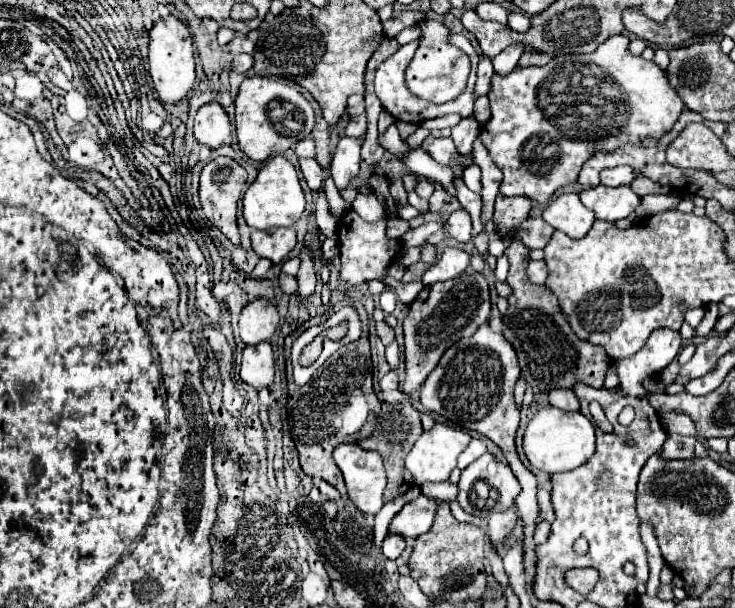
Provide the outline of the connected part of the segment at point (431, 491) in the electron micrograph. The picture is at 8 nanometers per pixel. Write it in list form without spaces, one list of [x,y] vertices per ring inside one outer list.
[[[444,480],[444,482],[424,482],[420,486],[420,490],[426,494],[426,496],[432,496],[440,502],[450,502],[450,500],[456,500],[456,484],[452,484],[450,480]]]

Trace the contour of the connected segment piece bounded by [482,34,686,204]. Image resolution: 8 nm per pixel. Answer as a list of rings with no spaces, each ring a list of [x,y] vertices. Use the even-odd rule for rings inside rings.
[[[612,36],[596,48],[592,54],[566,54],[552,58],[546,66],[520,68],[516,66],[508,76],[494,74],[492,90],[488,94],[492,118],[482,128],[482,142],[488,148],[490,156],[504,172],[500,192],[506,196],[528,196],[540,204],[546,204],[550,196],[568,184],[576,184],[582,164],[596,152],[618,150],[626,144],[640,144],[646,138],[660,140],[666,132],[672,130],[682,110],[686,108],[680,96],[670,88],[664,70],[656,64],[632,56],[628,52],[628,36]],[[610,78],[624,90],[626,102],[624,110],[628,112],[626,122],[614,122],[614,104],[610,102]]]

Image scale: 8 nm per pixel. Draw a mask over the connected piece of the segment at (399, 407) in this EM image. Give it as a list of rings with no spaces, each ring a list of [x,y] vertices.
[[[382,402],[382,412],[380,412],[380,418],[374,426],[372,436],[358,442],[364,450],[374,450],[384,460],[384,468],[386,468],[386,476],[388,476],[388,484],[386,484],[386,490],[384,490],[384,502],[390,502],[392,498],[406,494],[410,490],[412,476],[404,470],[404,456],[408,454],[408,450],[414,446],[416,438],[422,432],[424,432],[424,428],[420,424],[420,412],[412,402],[400,402],[400,404]]]

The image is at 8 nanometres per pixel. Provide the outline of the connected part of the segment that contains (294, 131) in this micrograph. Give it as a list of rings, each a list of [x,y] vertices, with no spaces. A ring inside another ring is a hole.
[[[248,76],[238,90],[234,100],[236,106],[236,132],[240,150],[256,162],[264,162],[272,158],[272,154],[294,148],[300,140],[308,138],[316,120],[314,108],[310,102],[294,88],[280,80],[272,80],[266,76]]]

